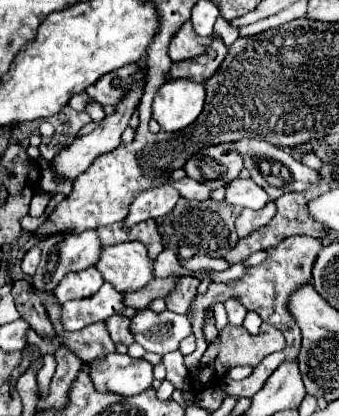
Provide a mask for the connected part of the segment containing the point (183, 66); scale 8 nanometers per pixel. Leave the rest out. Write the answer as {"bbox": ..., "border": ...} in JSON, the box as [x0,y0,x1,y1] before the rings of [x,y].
{"bbox":[170,37,228,83],"border":[[[216,37],[212,43],[214,45],[210,45],[210,49],[202,57],[178,61],[176,65],[172,65],[174,69],[170,71],[170,79],[186,77],[186,79],[192,79],[196,83],[208,81],[220,69],[222,61],[226,59],[226,53],[228,53],[228,49],[224,47],[220,37]]]}

